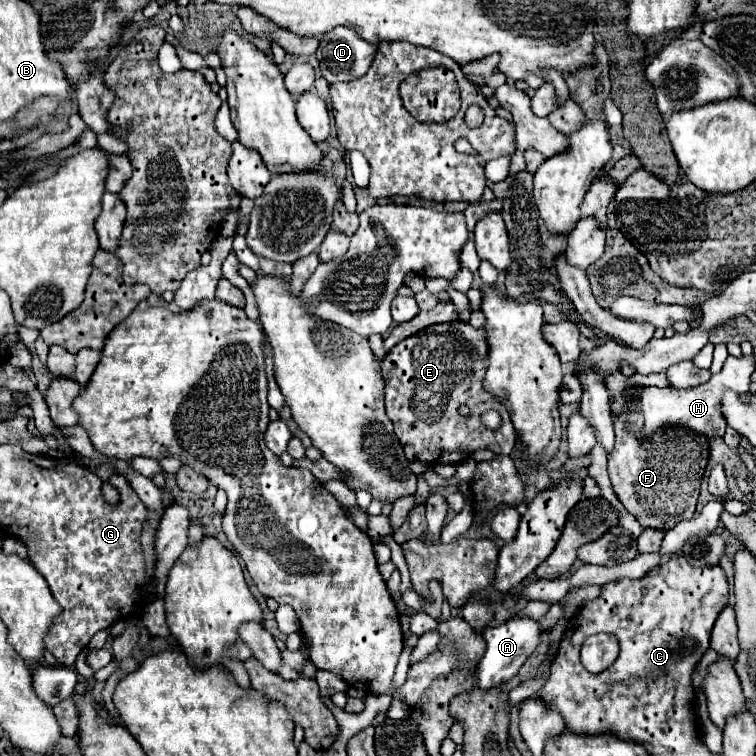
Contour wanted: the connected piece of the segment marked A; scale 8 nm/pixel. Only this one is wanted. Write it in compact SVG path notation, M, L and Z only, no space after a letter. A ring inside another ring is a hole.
M513 618L497 628L487 628L483 634L483 638L487 642L487 650L481 658L481 662L477 664L477 686L481 690L491 690L491 688L497 688L499 684L503 684L505 680L513 678L519 672L519 668L523 666L523 662L537 648L537 644L541 640L539 634L541 634L539 624L533 622L531 618Z

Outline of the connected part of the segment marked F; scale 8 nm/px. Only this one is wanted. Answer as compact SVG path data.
M635 414L619 416L619 420L615 420L615 456L609 458L609 476L617 498L643 528L669 530L681 520L691 520L695 514L701 476L709 458L709 442L705 436L695 436L695 432L685 432L683 428L665 428L663 432L657 432L657 436L651 436L651 440L643 440L639 432L641 426L639 416Z

